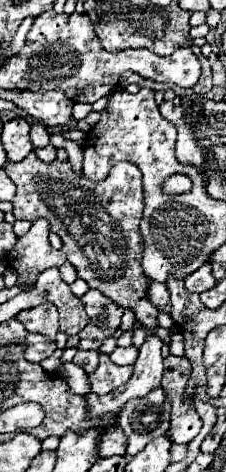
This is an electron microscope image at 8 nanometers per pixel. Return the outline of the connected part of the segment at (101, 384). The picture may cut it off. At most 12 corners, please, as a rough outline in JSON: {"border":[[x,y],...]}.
{"border":[[100,355],[98,369],[90,375],[94,393],[110,393],[124,385],[132,367],[110,363]]}

